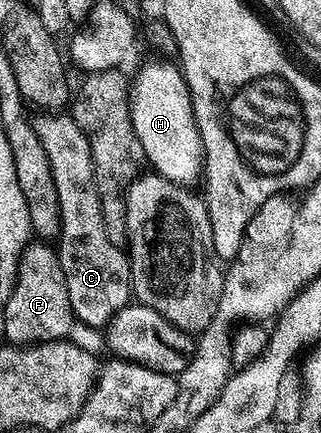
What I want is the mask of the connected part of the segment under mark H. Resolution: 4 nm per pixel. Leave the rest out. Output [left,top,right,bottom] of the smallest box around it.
[130,63,204,186]

